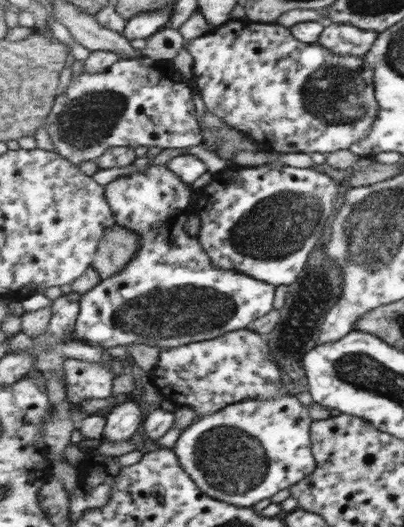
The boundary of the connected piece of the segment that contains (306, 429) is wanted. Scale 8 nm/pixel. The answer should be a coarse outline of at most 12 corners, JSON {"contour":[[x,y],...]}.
{"contour":[[297,396],[248,398],[173,450],[206,495],[252,507],[314,473]]}

